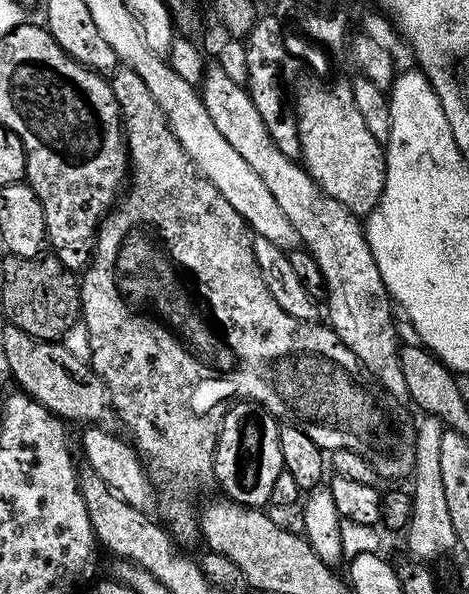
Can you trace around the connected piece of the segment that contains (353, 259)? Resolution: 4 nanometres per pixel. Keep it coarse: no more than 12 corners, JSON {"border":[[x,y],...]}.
{"border":[[218,66],[201,95],[316,259],[330,328],[406,401],[393,301],[360,217],[277,150]]}

